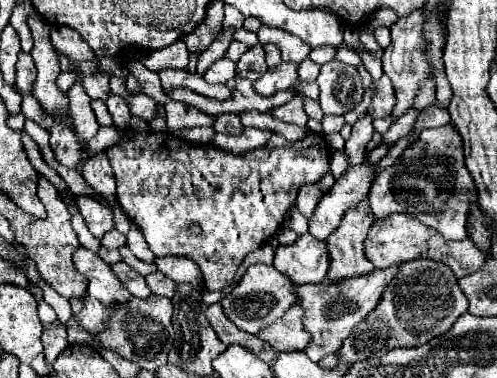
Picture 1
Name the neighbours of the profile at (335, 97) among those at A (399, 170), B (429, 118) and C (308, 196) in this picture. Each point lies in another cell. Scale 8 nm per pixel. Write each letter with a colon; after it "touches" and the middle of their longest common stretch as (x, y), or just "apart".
A: apart
B: apart
C: apart

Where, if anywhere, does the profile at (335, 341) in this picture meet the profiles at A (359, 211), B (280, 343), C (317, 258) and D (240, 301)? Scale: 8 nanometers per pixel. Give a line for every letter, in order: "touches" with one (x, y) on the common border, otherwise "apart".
A: touches (349, 277)
B: touches (303, 324)
C: touches (311, 282)
D: touches (297, 293)

